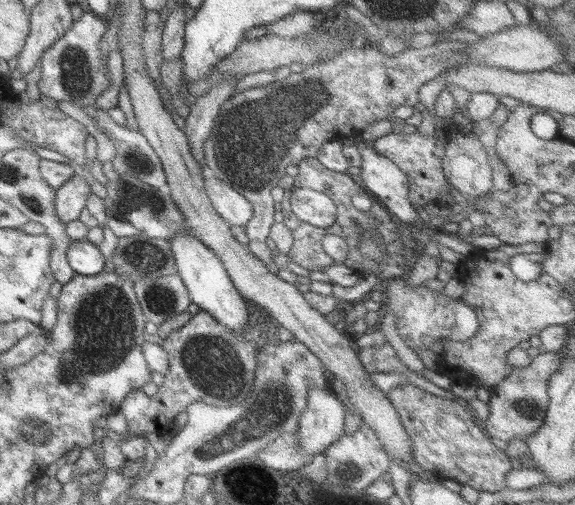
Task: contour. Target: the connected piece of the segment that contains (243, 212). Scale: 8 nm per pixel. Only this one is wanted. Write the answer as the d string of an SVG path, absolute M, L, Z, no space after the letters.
M209 174L204 177L204 188L213 208L230 227L244 227L249 222L253 215L252 205L229 184L224 184L214 174Z

